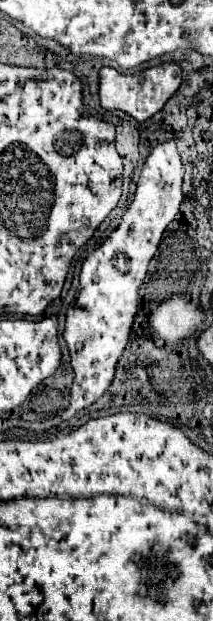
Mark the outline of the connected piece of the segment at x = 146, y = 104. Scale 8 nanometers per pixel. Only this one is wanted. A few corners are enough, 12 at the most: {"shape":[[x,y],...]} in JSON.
{"shape":[[178,62],[100,70],[100,106],[144,122],[178,90]]}

